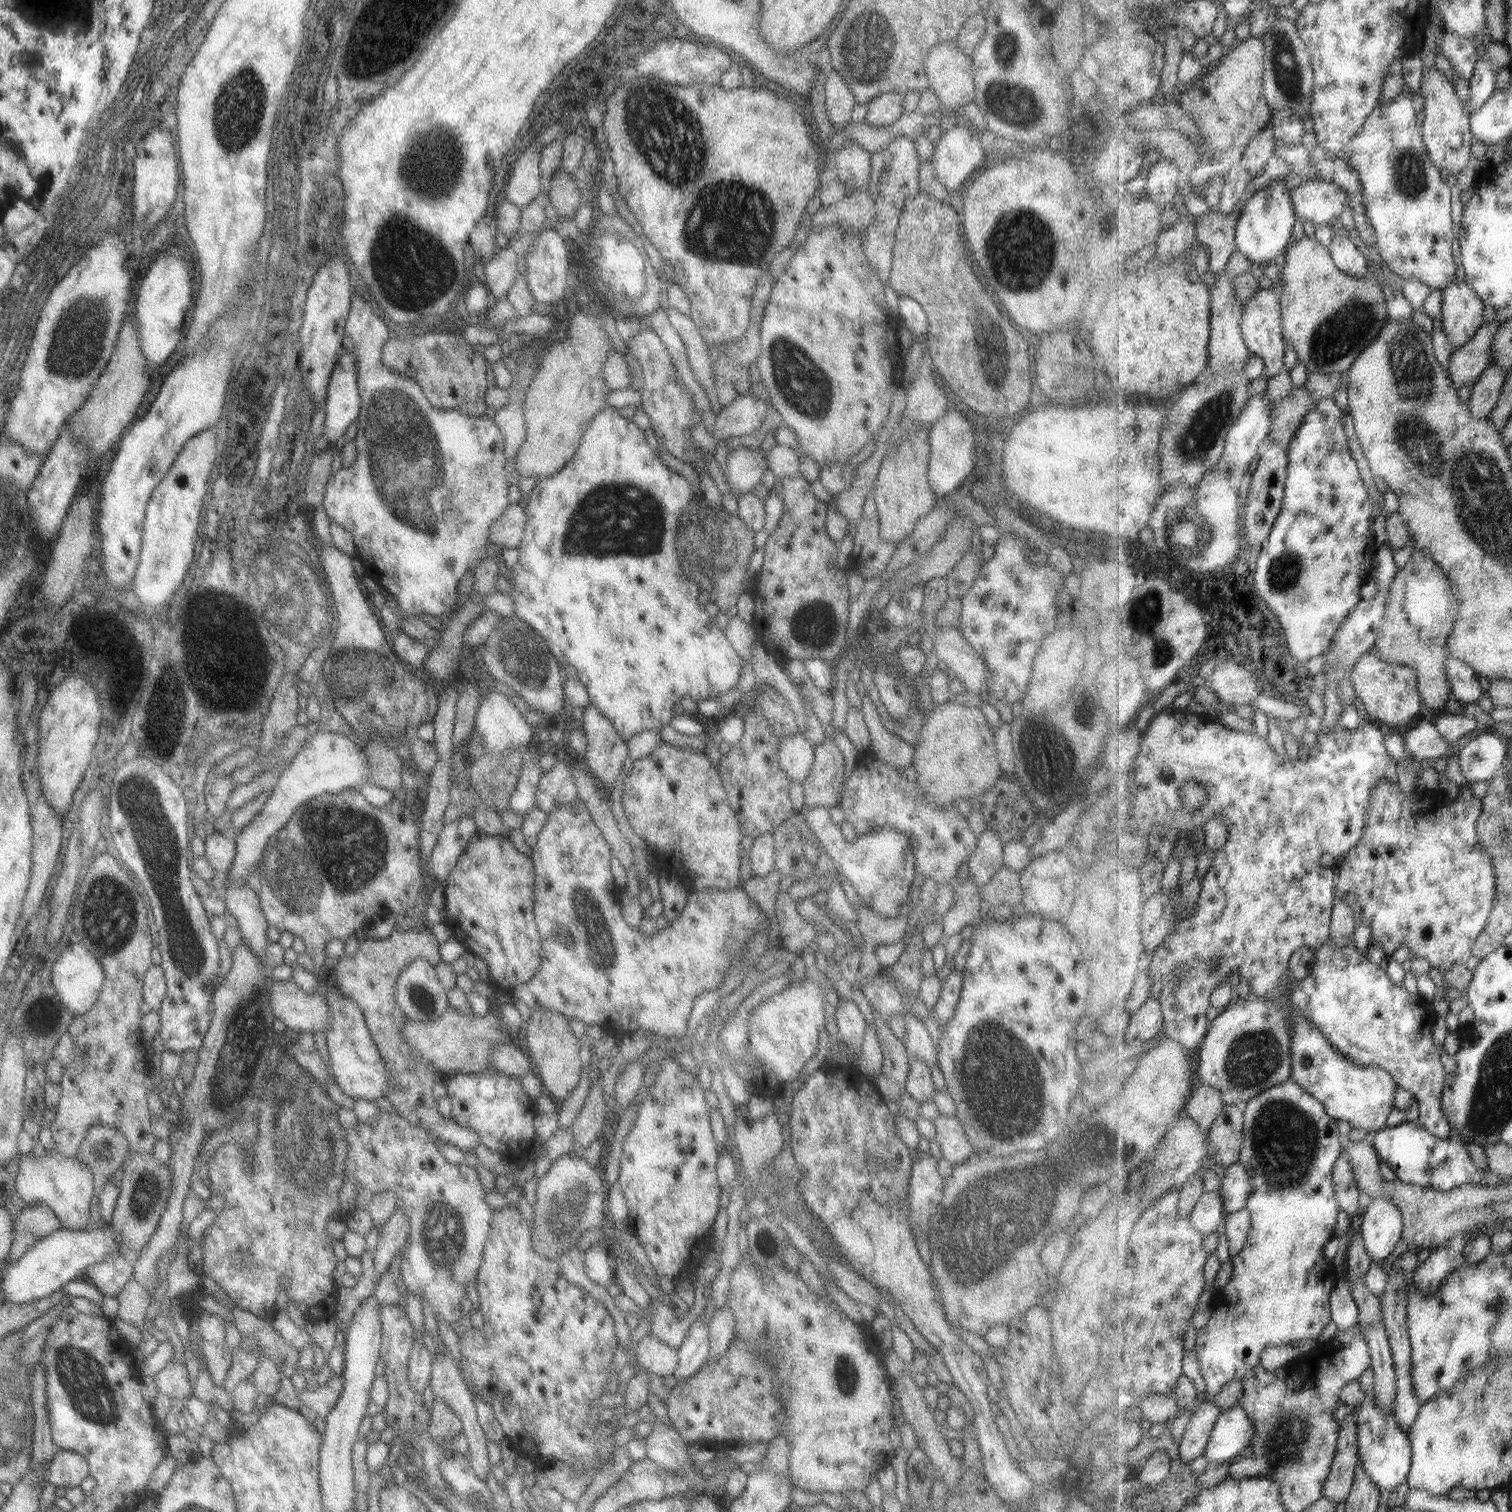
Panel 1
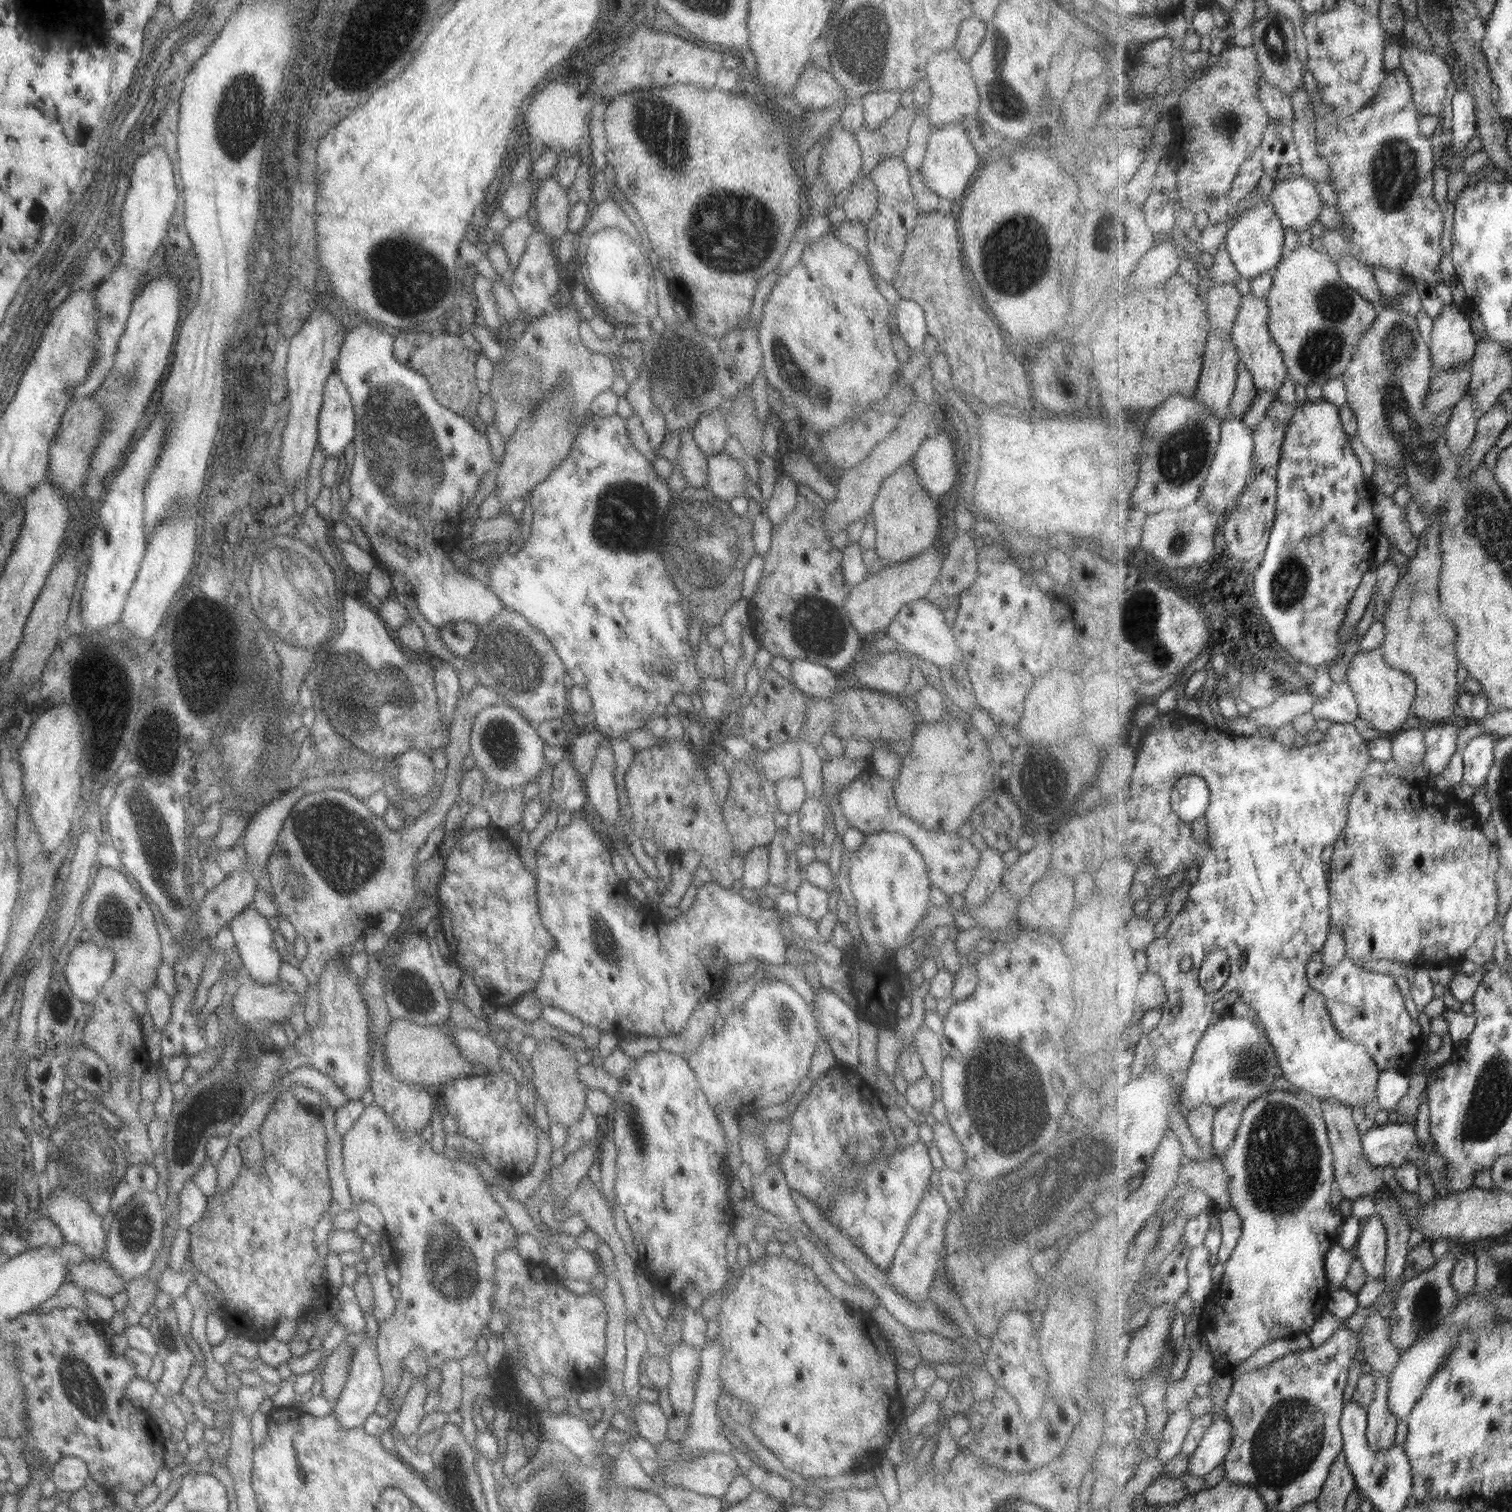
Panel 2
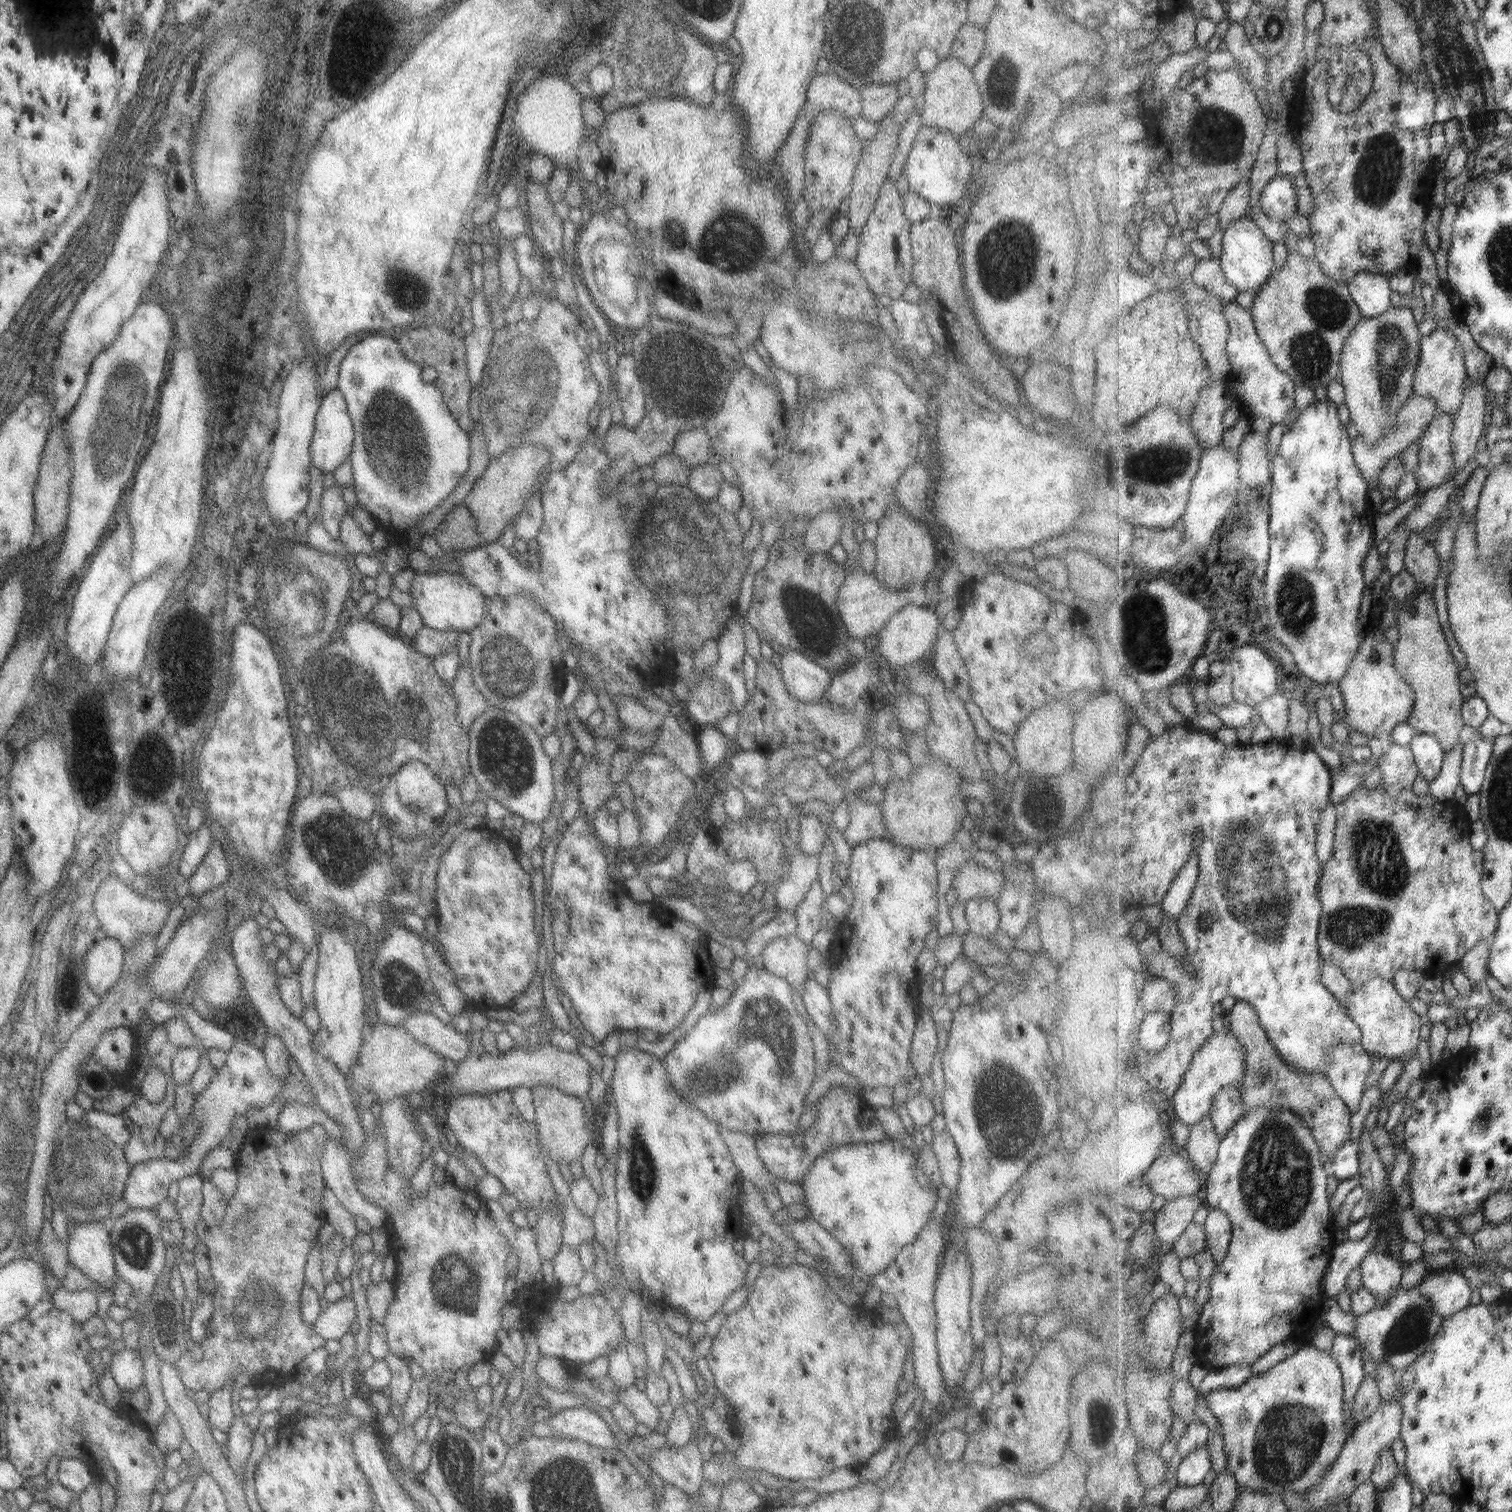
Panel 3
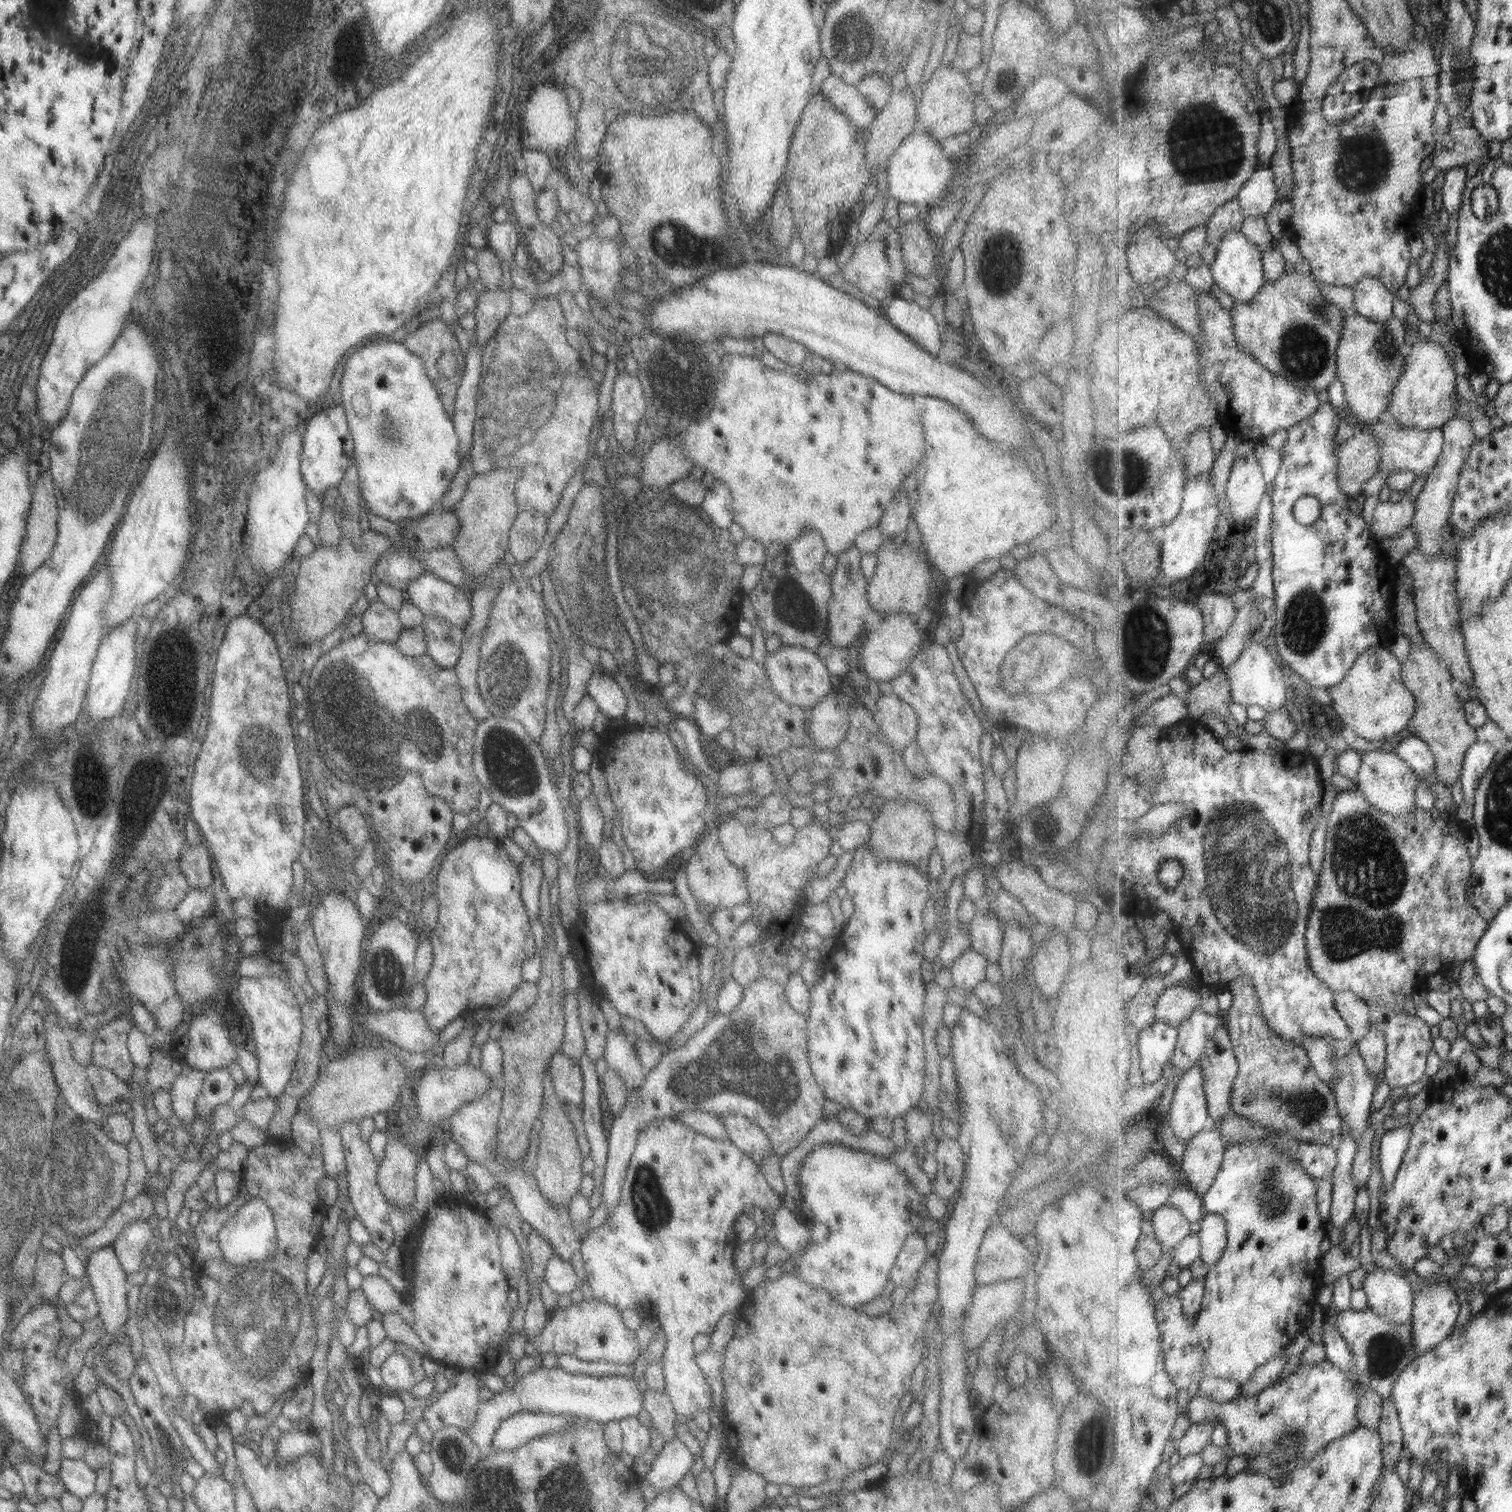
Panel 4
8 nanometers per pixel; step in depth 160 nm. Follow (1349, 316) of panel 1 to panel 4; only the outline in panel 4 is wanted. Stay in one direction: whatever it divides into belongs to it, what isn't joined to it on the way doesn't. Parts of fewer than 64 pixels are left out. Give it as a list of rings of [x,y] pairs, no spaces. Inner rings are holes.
[[[1295,271],[1291,274],[1285,273],[1279,280],[1267,282],[1253,301],[1245,304],[1235,302],[1231,309],[1239,349],[1247,355],[1253,355],[1257,363],[1261,362],[1267,371],[1284,376],[1299,388],[1315,389],[1316,392],[1327,390],[1329,385],[1338,379],[1337,352],[1346,317],[1335,304],[1321,296],[1321,285],[1323,284],[1312,271],[1303,274]]]

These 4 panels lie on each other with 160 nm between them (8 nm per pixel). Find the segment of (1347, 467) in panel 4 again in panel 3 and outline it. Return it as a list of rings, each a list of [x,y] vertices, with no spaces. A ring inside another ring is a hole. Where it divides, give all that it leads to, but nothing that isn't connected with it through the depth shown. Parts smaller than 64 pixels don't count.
[[[1411,396],[1409,400],[1402,406],[1402,410],[1399,411],[1399,420],[1397,420],[1397,428],[1385,436],[1381,443],[1377,443],[1372,447],[1369,447],[1365,440],[1359,435],[1354,441],[1352,441],[1352,451],[1354,452],[1355,464],[1358,465],[1358,469],[1362,472],[1363,478],[1371,483],[1376,480],[1380,475],[1380,472],[1393,460],[1396,456],[1399,456],[1405,448],[1409,448],[1415,440],[1419,440],[1424,436],[1425,430],[1431,426],[1431,422],[1438,418],[1441,414],[1438,410],[1436,402],[1430,398],[1430,396]]]

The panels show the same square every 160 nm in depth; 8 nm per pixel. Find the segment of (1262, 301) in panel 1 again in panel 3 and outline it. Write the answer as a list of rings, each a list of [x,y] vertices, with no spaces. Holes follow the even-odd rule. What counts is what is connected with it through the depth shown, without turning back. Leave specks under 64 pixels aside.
[[[1236,302],[1225,306],[1225,319],[1229,321],[1231,337],[1228,338],[1228,361],[1231,372],[1228,379],[1232,381],[1232,394],[1242,407],[1251,415],[1251,421],[1256,418],[1265,419],[1272,425],[1283,423],[1288,418],[1289,410],[1295,406],[1295,381],[1290,374],[1279,369],[1271,354],[1267,351],[1265,342],[1255,329],[1255,321],[1251,310],[1241,308]]]

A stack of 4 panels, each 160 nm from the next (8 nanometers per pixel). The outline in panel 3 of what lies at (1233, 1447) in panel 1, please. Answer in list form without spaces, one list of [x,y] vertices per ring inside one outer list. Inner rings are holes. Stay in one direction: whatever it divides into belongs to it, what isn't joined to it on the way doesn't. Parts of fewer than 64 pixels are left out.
[[[1208,1444],[1201,1445],[1186,1457],[1177,1467],[1177,1481],[1185,1486],[1197,1486],[1205,1480],[1207,1472],[1212,1470],[1212,1456]]]

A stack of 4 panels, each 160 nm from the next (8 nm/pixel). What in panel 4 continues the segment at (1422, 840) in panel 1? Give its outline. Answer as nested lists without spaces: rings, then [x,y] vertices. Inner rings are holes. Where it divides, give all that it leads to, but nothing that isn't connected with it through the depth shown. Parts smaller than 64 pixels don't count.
[[[1357,788],[1338,793],[1332,805],[1332,811],[1328,816],[1329,828],[1327,828],[1327,848],[1323,868],[1319,874],[1318,890],[1314,898],[1314,911],[1311,912],[1310,922],[1306,930],[1306,945],[1313,972],[1334,992],[1351,990],[1370,1007],[1382,1004],[1386,1008],[1392,1008],[1397,1012],[1404,1012],[1405,1003],[1417,988],[1417,978],[1428,978],[1429,974],[1437,974],[1443,966],[1457,962],[1468,961],[1474,957],[1478,942],[1490,926],[1473,902],[1467,901],[1467,886],[1472,884],[1474,874],[1474,858],[1471,857],[1471,833],[1463,824],[1455,824],[1455,820],[1440,820],[1436,814],[1431,814],[1425,809],[1415,808],[1407,816],[1395,816],[1380,812],[1373,807],[1367,798]]]

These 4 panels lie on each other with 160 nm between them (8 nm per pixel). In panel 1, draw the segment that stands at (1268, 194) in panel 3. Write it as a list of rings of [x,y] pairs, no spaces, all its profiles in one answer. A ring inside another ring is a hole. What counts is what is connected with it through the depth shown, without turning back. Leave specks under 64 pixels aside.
[[[1323,179],[1303,180],[1290,193],[1296,216],[1299,220],[1310,220],[1314,226],[1331,224],[1350,202],[1346,190]]]

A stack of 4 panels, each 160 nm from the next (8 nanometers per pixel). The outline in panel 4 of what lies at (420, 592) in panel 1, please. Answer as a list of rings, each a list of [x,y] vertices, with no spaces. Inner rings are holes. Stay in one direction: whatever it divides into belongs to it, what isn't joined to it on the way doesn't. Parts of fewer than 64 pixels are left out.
[[[376,339],[364,344],[359,350],[355,351],[345,362],[341,364],[342,372],[340,373],[340,394],[341,407],[343,409],[349,435],[353,442],[352,458],[356,462],[358,472],[358,491],[360,498],[363,498],[365,506],[375,516],[389,520],[389,522],[398,523],[399,520],[418,519],[427,514],[447,491],[447,486],[457,472],[459,467],[459,441],[448,414],[443,410],[438,392],[435,390],[434,384],[431,384],[427,378],[422,361],[413,356],[401,342],[393,342],[390,339]],[[421,572],[407,585],[409,602],[425,615],[438,616],[463,629],[470,619],[470,605],[457,587],[428,572]]]

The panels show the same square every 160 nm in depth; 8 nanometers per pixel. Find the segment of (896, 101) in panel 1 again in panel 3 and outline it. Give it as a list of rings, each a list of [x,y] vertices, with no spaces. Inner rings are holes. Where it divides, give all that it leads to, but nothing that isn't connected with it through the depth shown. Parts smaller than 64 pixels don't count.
[[[896,83],[868,84],[858,89],[861,97],[860,115],[875,124],[887,116],[898,99]]]

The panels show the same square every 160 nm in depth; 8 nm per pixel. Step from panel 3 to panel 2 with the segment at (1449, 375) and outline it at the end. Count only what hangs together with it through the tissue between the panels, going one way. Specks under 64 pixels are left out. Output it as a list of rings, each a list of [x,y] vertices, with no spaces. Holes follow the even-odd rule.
[[[1451,302],[1449,305],[1444,305],[1441,314],[1434,318],[1434,328],[1432,336],[1429,340],[1431,355],[1435,363],[1435,374],[1449,369],[1457,369],[1471,363],[1475,357],[1478,341],[1475,341],[1475,334],[1471,330],[1469,320],[1469,309],[1467,304],[1463,306]]]

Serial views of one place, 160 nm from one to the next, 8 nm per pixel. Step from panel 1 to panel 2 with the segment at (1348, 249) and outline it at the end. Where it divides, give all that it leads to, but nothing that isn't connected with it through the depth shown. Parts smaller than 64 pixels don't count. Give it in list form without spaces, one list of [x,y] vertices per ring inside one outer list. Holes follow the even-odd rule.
[[[1344,254],[1340,260],[1337,260],[1340,268],[1340,275],[1347,285],[1359,291],[1363,298],[1369,303],[1373,303],[1380,307],[1384,301],[1384,297],[1375,280],[1374,269],[1366,264],[1363,264],[1356,256],[1352,254]]]

